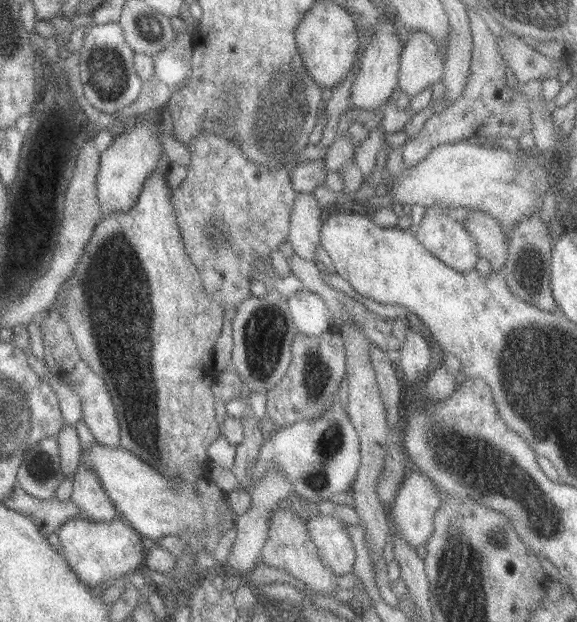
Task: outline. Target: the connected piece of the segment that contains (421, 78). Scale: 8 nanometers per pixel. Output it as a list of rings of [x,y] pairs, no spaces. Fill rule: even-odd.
[[[412,30],[399,55],[396,90],[409,98],[438,82],[443,70],[443,55],[431,36]]]

